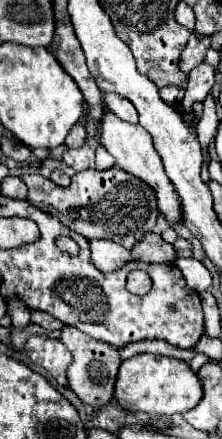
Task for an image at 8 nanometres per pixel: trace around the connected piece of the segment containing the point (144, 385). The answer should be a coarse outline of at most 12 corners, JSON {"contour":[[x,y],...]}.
{"contour":[[125,359],[115,383],[123,411],[185,413],[203,397],[179,359]]}

